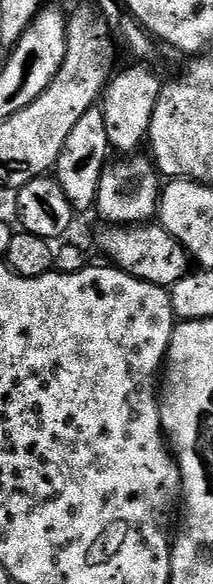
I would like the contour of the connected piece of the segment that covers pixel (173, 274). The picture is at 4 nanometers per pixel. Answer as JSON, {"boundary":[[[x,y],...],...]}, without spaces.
{"boundary":[[[104,225],[101,228],[96,235],[96,243],[100,246],[101,253],[108,258],[105,260],[111,266],[120,268],[127,275],[133,275],[134,278],[146,281],[150,285],[171,289],[178,281],[182,281],[184,275],[189,274],[190,256],[188,251],[166,228],[159,225]]]}

